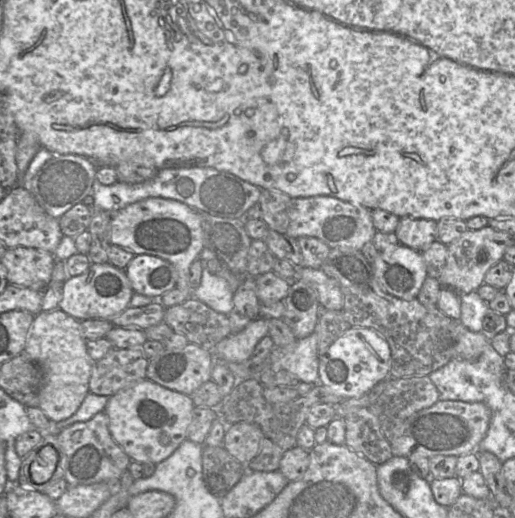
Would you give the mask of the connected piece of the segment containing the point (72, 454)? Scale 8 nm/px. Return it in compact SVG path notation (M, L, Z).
M100 412L86 422L76 422L58 433L58 442L64 453L65 477L69 486L99 482L118 483L131 463L130 457L112 438L106 413Z

